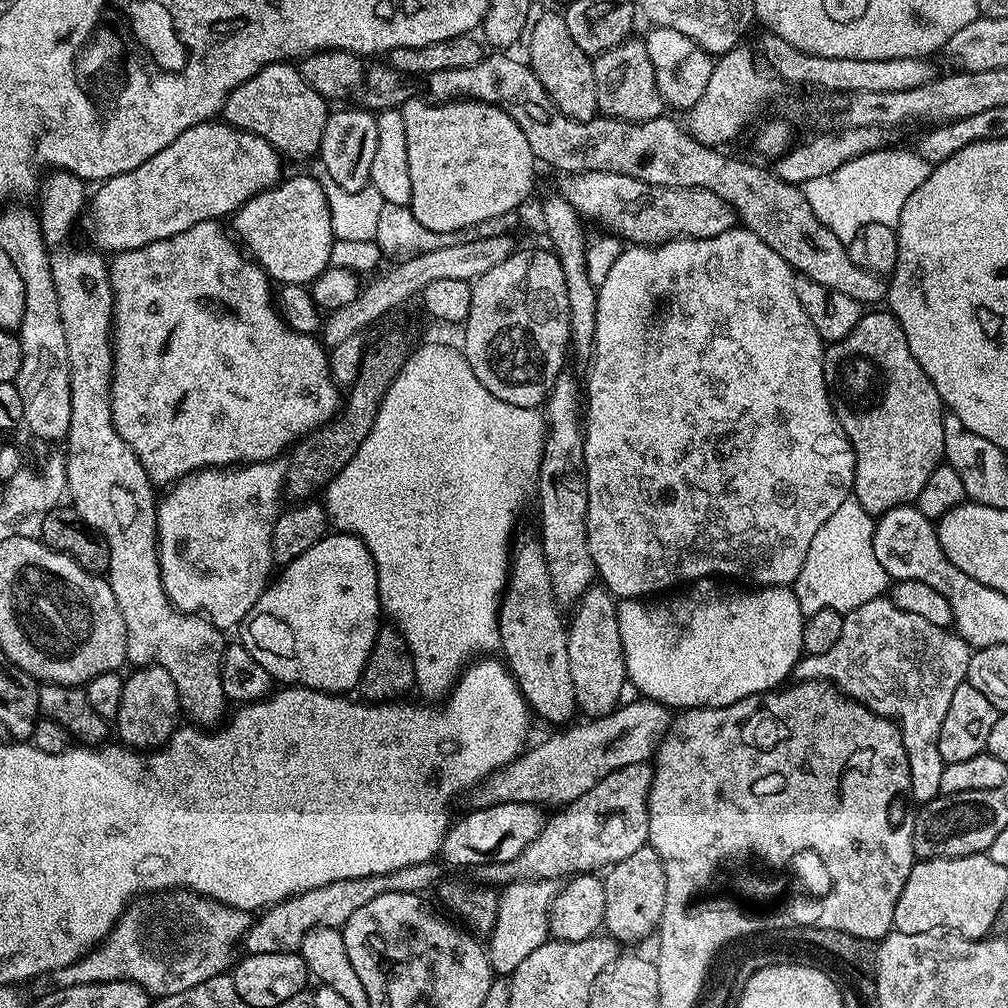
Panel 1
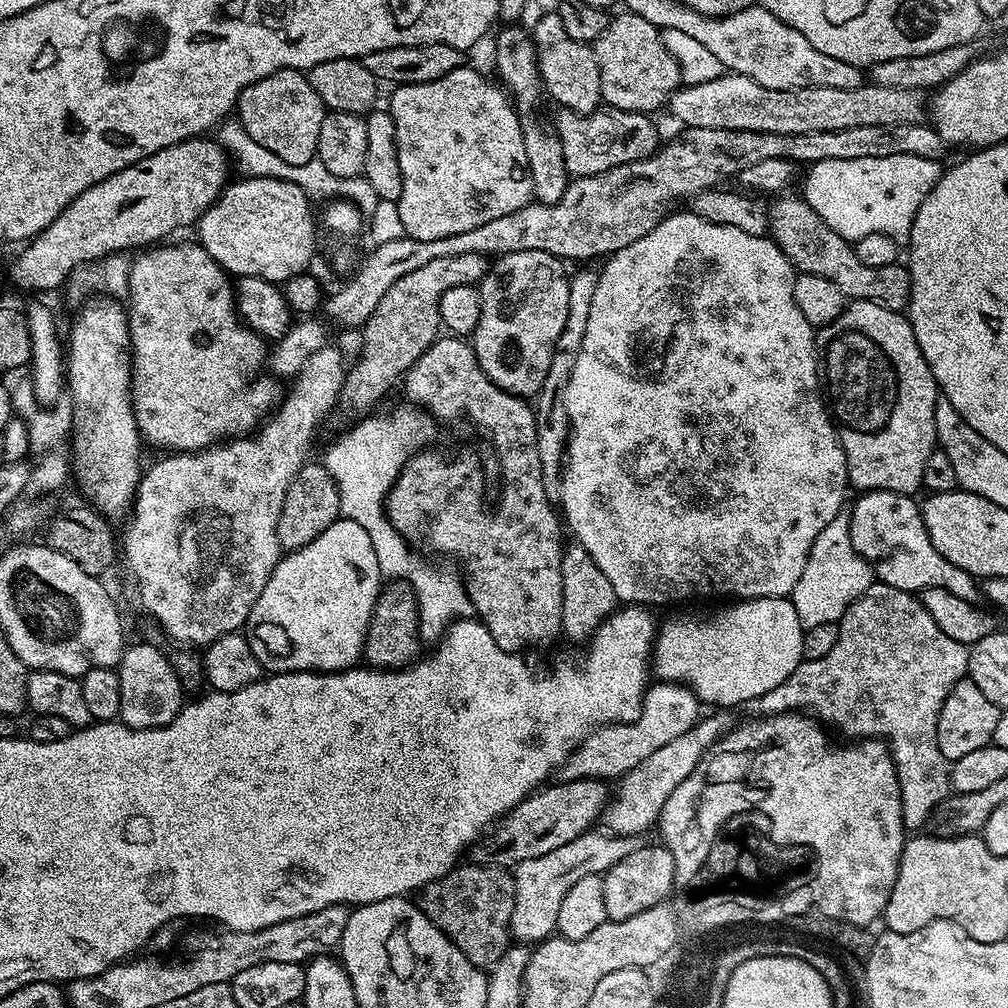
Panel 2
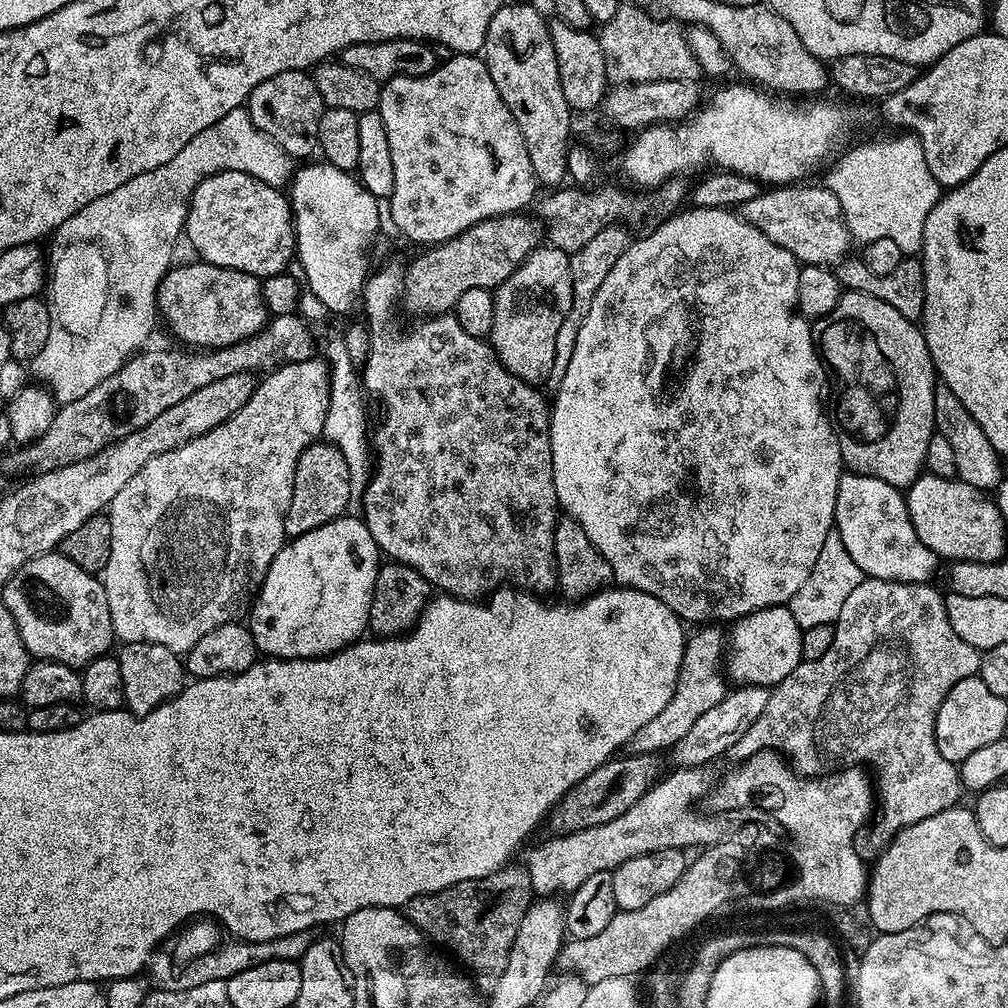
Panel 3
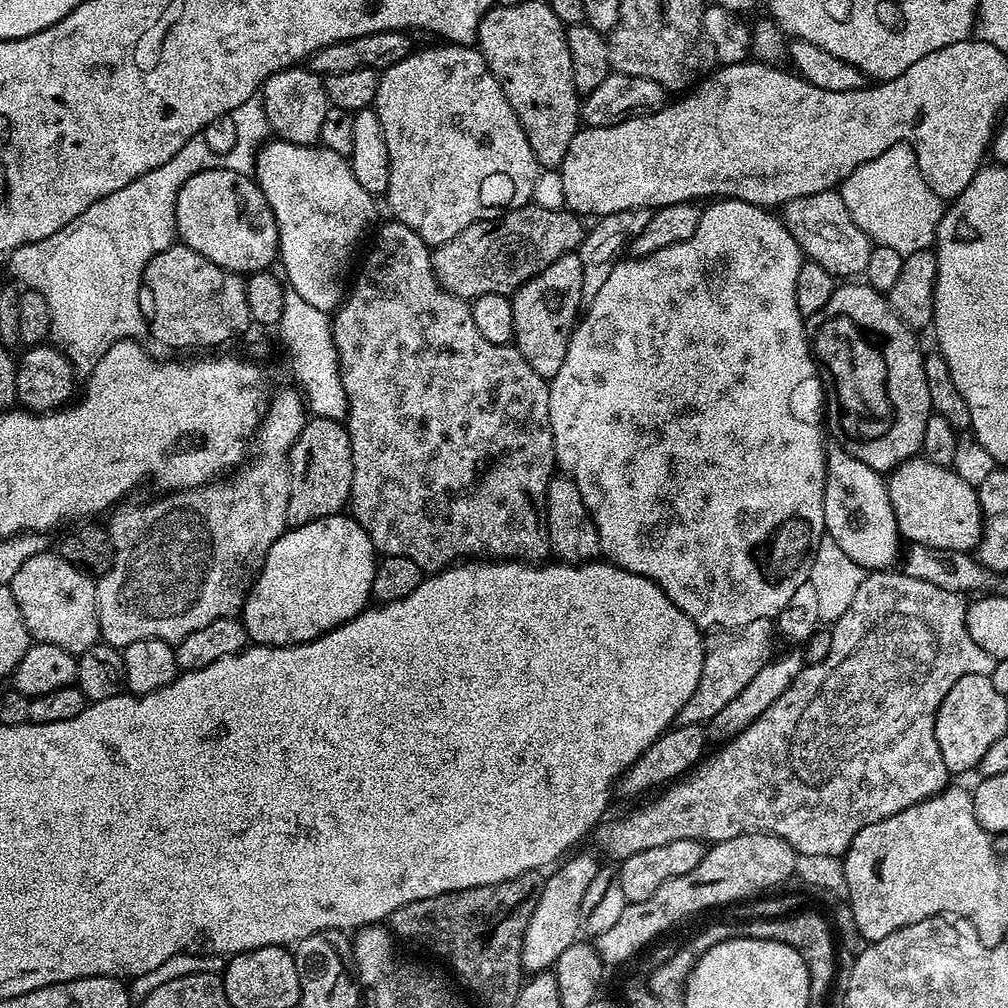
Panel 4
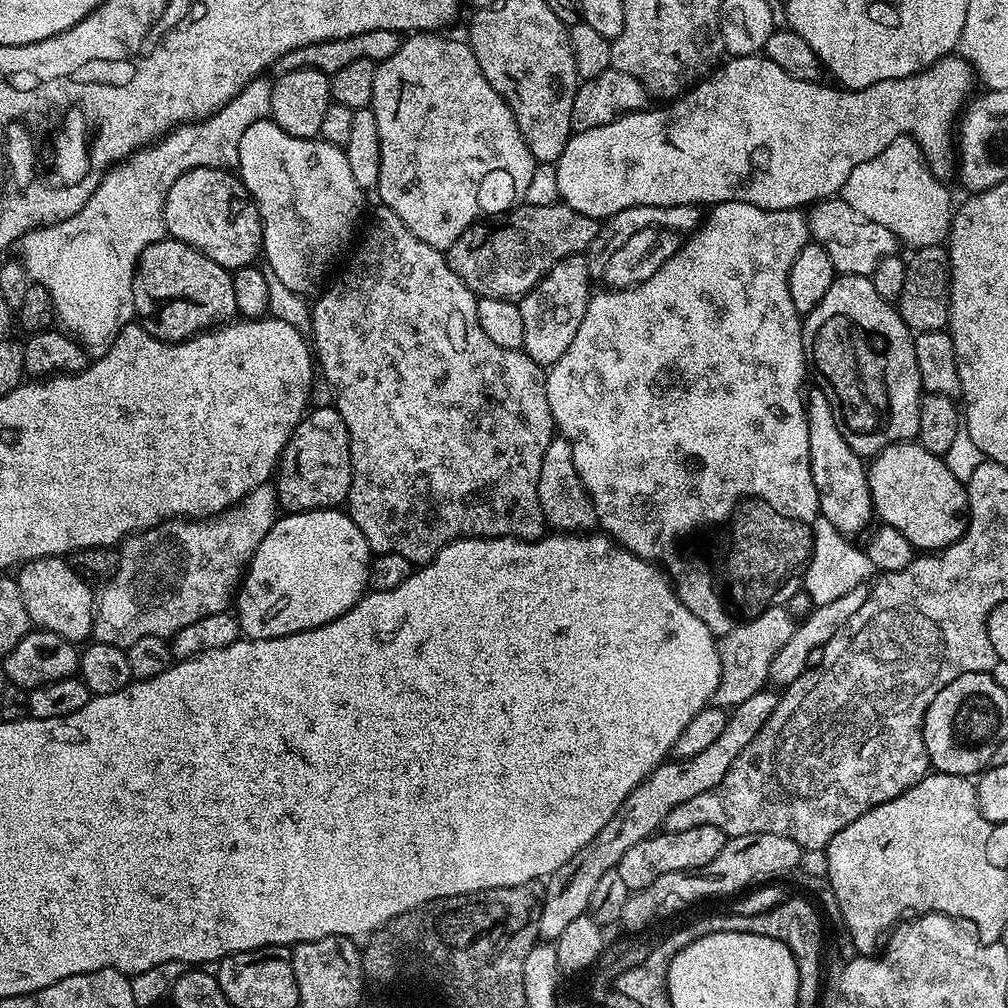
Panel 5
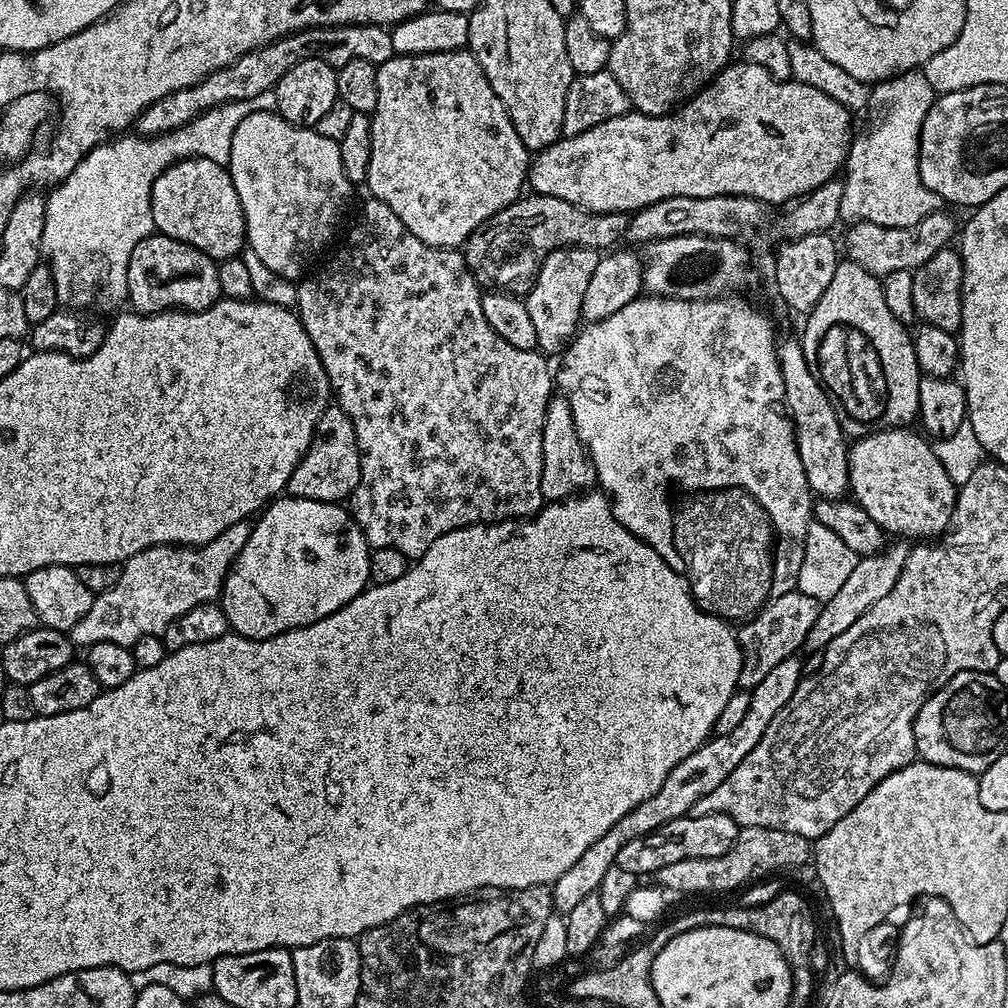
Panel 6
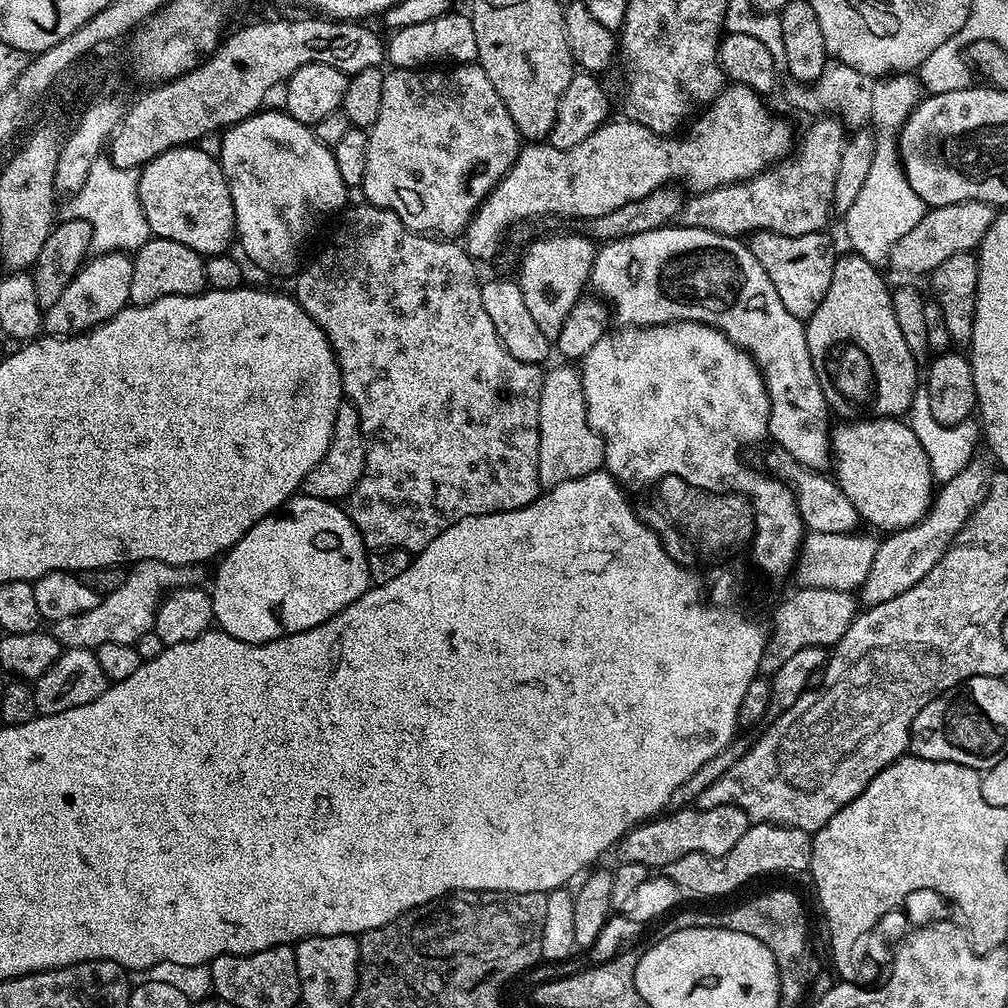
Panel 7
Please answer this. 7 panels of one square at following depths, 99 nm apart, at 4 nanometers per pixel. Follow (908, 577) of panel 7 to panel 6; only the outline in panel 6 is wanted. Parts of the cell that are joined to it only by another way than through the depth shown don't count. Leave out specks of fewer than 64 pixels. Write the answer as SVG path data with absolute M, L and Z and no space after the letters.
M904 542L892 543L887 545L885 551L878 554L859 557L854 570L850 570L850 578L846 578L838 594L834 594L834 598L821 603L818 622L814 622L814 626L810 628L810 634L806 634L804 639L805 653L825 651L832 645L834 638L838 638L838 634L846 634L846 630L850 630L850 626L854 626L854 622L858 622L858 618L862 618L862 614L866 614L866 610L874 606L874 602L886 598L886 594L894 590L894 582L898 582L898 574L902 574L906 566L910 548L909 545L904 545L907 544Z

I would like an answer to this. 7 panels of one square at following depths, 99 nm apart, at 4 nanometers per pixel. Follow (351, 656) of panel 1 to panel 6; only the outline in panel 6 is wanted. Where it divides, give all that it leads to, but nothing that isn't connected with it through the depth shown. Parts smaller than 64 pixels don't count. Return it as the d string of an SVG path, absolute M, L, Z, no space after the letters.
M284 494L255 517L251 530L240 557L232 563L218 601L228 619L229 629L237 636L265 640L295 628L304 628L334 614L369 587L368 540L352 519L349 509L339 503L314 502Z

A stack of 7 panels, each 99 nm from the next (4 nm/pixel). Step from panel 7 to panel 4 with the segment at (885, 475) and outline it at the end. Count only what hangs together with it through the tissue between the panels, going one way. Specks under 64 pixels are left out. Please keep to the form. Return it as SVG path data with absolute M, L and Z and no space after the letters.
M918 455L887 473L886 483L898 530L908 544L959 552L972 552L979 545L984 535L980 493L970 482L962 482L951 468L934 466L934 462Z

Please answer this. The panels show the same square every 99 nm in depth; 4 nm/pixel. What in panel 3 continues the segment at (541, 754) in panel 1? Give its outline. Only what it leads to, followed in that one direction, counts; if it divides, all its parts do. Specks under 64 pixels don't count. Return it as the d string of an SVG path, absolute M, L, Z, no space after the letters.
M700 626L696 633L687 637L684 646L684 657L682 666L678 674L678 682L670 702L662 710L658 710L656 718L650 718L638 734L634 734L630 745L632 752L654 752L663 753L670 750L685 736L690 726L706 714L706 710L711 710L713 706L718 706L722 698L726 695L726 676L722 671L722 661L726 656L726 636L719 632L716 626Z

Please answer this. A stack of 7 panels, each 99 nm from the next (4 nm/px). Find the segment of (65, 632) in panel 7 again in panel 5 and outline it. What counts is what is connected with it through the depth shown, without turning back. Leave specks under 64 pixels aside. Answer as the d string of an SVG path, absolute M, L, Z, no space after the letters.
M271 483L258 486L246 498L232 508L202 520L177 518L164 520L145 532L129 536L119 545L120 568L114 578L99 589L94 600L92 636L97 644L117 644L127 650L140 638L148 635L170 638L182 626L198 622L210 614L229 611L242 583L245 566L252 561L253 554L262 546L262 538L270 534L270 526L278 519L276 489Z

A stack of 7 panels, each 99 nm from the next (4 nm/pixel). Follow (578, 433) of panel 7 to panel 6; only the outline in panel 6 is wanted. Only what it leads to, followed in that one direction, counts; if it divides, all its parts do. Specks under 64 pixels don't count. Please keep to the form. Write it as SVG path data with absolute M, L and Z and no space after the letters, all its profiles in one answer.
M553 395L546 406L542 426L542 494L545 501L567 500L569 496L583 493L596 484L596 471L592 459L584 448L582 438L574 426L570 402L562 395Z

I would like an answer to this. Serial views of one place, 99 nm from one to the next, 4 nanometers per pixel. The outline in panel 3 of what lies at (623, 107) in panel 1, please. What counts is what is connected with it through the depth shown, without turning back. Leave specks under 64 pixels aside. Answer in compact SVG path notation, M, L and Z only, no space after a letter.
M621 3L614 18L599 29L602 58L606 58L609 85L658 82L659 80L696 80L701 75L698 58L688 45L688 33L677 21L661 20L644 11L639 3Z

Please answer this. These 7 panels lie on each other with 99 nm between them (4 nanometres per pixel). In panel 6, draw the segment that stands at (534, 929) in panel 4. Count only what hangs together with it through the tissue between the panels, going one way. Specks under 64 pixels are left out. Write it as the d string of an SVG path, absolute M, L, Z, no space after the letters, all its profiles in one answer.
M796 654L778 662L778 666L774 666L774 670L770 670L770 674L766 674L758 686L750 689L750 710L746 710L746 718L742 718L735 730L730 730L730 734L713 735L705 740L701 748L694 750L690 758L682 758L682 762L678 762L678 766L666 774L666 782L662 782L662 790L658 790L658 794L650 794L646 802L634 806L630 814L618 818L618 822L614 822L614 826L610 826L610 830L606 830L606 834L602 834L602 838L598 838L598 842L594 842L594 846L590 846L590 850L586 850L586 854L582 854L582 858L570 866L570 870L566 870L566 874L554 881L551 885L552 903L557 913L567 914L578 906L578 902L582 902L582 898L596 893L606 870L616 864L618 850L622 850L626 842L642 838L642 834L658 826L666 826L666 822L674 818L689 815L698 798L706 798L710 790L716 789L720 783L726 782L726 778L730 778L730 774L734 774L738 762L742 762L742 758L746 758L746 754L750 754L750 750L762 742L762 734L766 734L766 726L774 722L778 710L782 710L782 706L794 698L794 690L798 690L802 679L801 663L801 657Z

